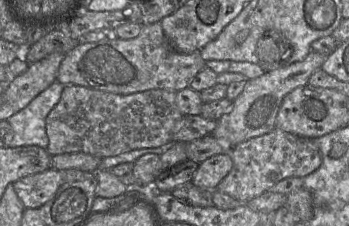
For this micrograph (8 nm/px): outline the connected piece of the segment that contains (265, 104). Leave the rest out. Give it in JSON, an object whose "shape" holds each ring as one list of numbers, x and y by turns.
{"shape":[[311,51,302,61,266,71,257,78,246,80,245,88,232,102,230,109,219,118,211,135,232,149,243,141,273,130,284,97,295,88,307,85,310,76,321,68,327,56]]}

